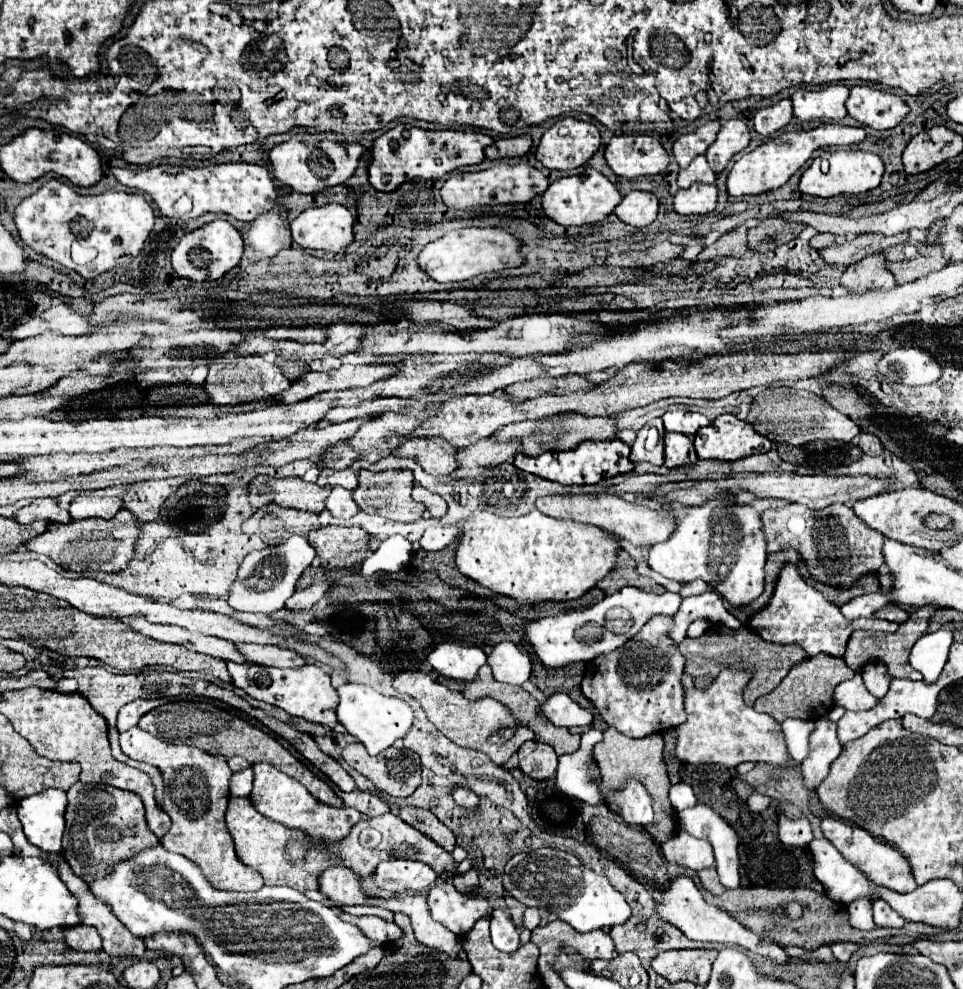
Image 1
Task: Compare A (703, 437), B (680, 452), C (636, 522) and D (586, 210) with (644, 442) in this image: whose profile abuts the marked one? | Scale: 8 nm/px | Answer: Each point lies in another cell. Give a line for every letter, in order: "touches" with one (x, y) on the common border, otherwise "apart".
A: apart
B: touches (663, 448)
C: apart
D: apart

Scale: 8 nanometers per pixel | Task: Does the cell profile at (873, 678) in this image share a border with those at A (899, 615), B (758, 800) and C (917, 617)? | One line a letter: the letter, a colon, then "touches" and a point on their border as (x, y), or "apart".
A: apart
B: apart
C: touches (879, 660)

